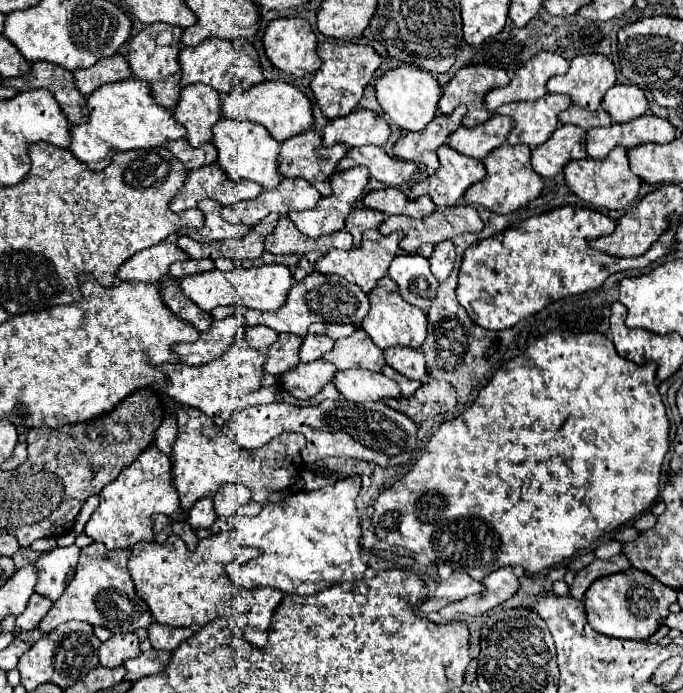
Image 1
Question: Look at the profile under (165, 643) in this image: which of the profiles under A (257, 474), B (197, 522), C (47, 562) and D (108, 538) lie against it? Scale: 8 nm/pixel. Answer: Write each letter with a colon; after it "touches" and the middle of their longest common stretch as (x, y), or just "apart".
A: apart
B: apart
C: apart
D: apart

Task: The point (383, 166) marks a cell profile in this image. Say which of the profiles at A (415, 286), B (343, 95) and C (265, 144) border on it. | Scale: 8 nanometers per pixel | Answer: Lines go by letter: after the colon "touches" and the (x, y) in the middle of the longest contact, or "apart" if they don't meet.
A: apart
B: apart
C: apart

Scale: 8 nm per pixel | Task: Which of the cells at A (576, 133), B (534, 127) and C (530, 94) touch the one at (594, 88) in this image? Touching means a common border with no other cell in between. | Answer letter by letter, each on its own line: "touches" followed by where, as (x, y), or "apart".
A: apart
B: touches (562, 93)
C: touches (556, 75)

